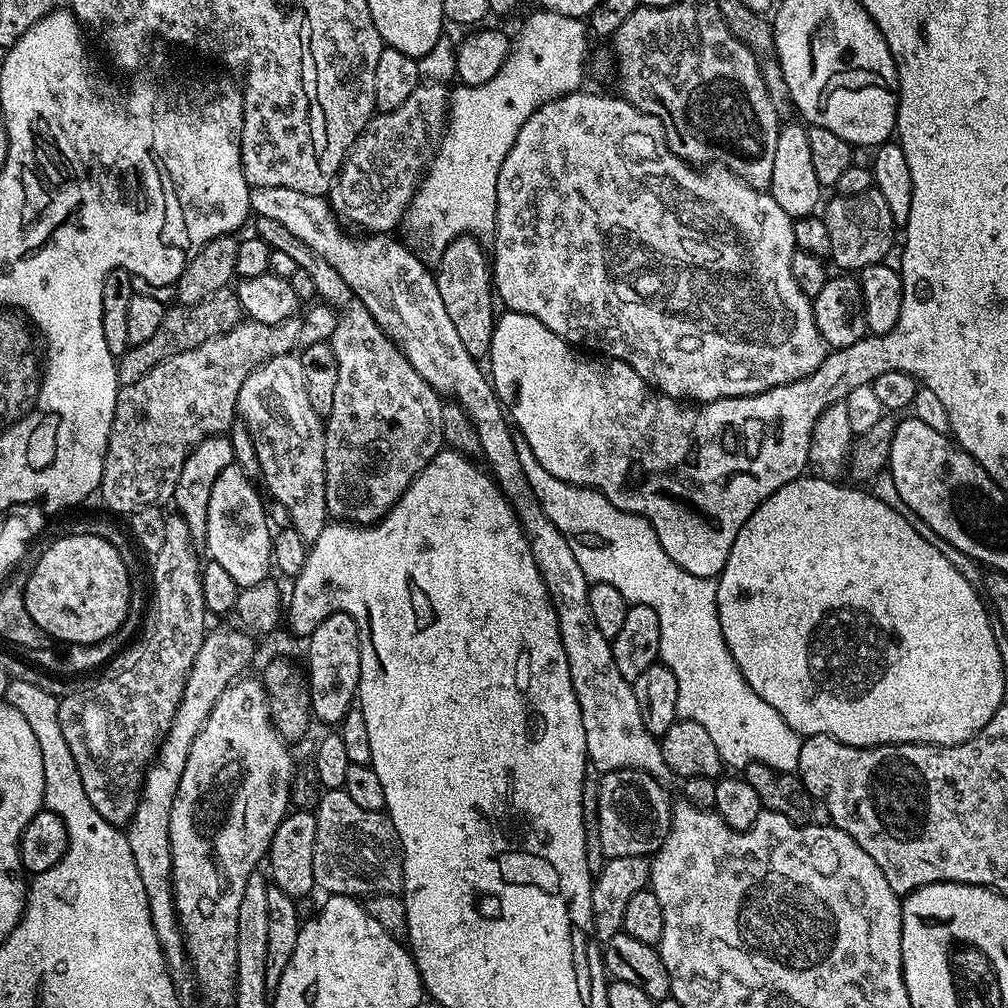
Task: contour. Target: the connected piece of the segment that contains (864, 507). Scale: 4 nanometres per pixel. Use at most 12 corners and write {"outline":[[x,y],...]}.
{"outline":[[805,474],[716,580],[801,737],[961,744],[1004,703],[977,585]]}

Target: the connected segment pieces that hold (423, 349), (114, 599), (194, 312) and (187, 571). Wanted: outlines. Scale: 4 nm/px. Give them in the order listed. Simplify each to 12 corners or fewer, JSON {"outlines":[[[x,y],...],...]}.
{"outlines":[[[252,188],[322,254],[433,390],[461,404],[558,618],[589,765],[670,771],[542,510],[433,269],[344,232],[325,197]],[[64,536],[32,564],[30,618],[94,644],[127,618],[131,578],[110,542]],[[231,287],[165,311],[146,342],[119,357],[138,382],[174,354],[234,330],[245,312]],[[166,515],[150,619],[58,722],[106,822],[136,813],[202,650],[202,560]]]}

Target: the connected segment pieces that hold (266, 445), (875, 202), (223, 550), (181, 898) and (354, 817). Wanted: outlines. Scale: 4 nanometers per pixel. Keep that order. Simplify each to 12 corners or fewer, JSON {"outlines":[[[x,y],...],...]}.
{"outlines":[[[299,355],[238,390],[260,476],[311,546],[330,523],[324,420]],[[836,194],[822,212],[831,263],[881,263],[898,240],[886,198]],[[235,462],[206,510],[210,559],[240,588],[269,579],[274,532]],[[263,679],[214,702],[170,810],[199,995],[233,999],[238,908],[292,804]],[[343,788],[314,805],[316,887],[399,893],[403,875],[356,876],[402,860],[384,812]]]}

